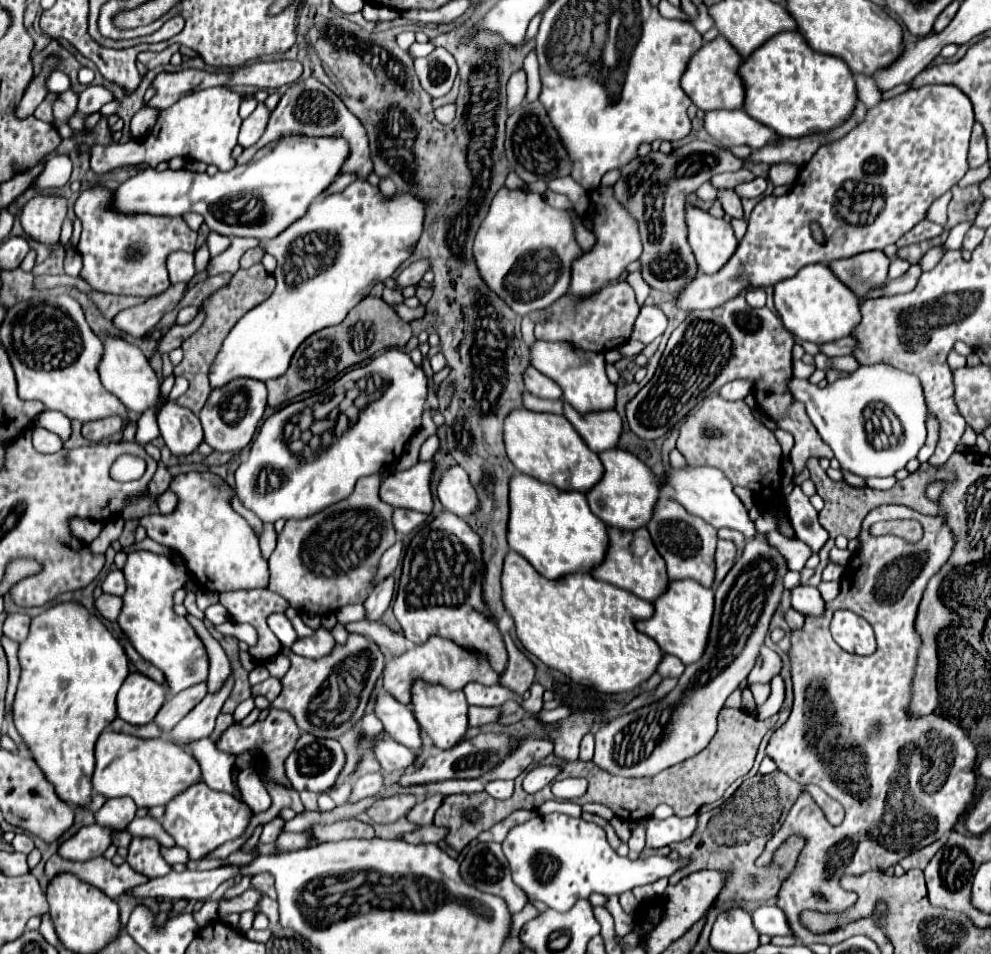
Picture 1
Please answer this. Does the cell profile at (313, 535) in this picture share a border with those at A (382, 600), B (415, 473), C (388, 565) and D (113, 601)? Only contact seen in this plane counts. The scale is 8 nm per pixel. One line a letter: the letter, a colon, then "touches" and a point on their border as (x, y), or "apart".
A: touches (369, 593)
B: touches (381, 499)
C: touches (380, 560)
D: apart

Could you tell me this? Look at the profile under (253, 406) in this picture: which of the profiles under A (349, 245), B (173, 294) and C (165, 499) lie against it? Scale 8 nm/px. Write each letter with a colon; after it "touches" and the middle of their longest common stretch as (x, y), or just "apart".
A: touches (239, 377)
B: apart
C: apart

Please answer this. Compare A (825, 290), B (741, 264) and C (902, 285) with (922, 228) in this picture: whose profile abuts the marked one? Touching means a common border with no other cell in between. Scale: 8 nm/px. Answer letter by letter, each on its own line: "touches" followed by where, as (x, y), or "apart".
A: apart
B: touches (909, 229)
C: apart

